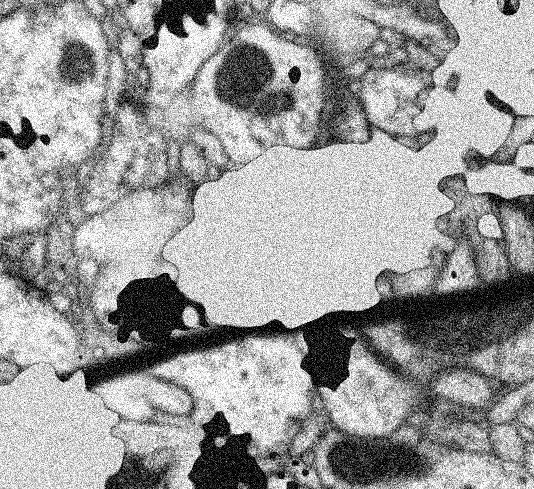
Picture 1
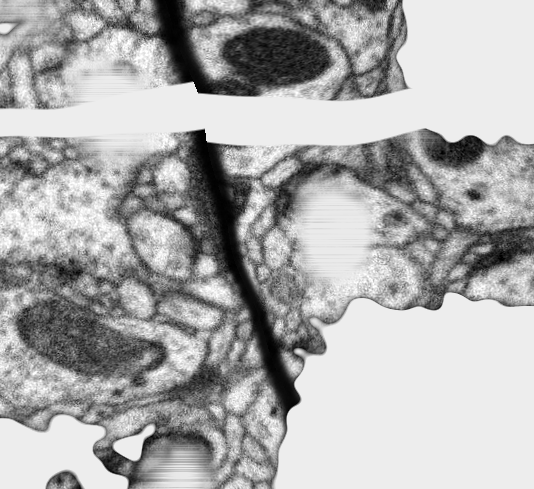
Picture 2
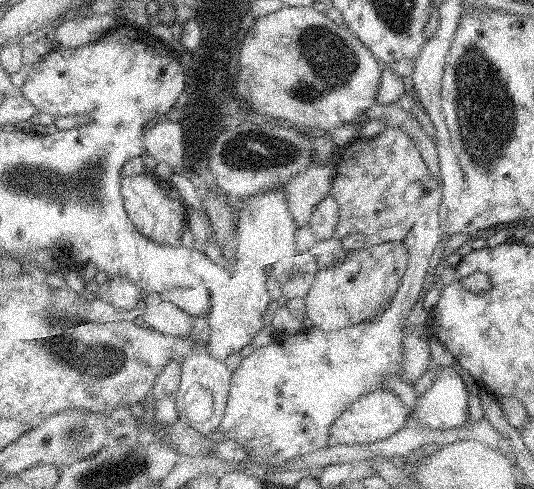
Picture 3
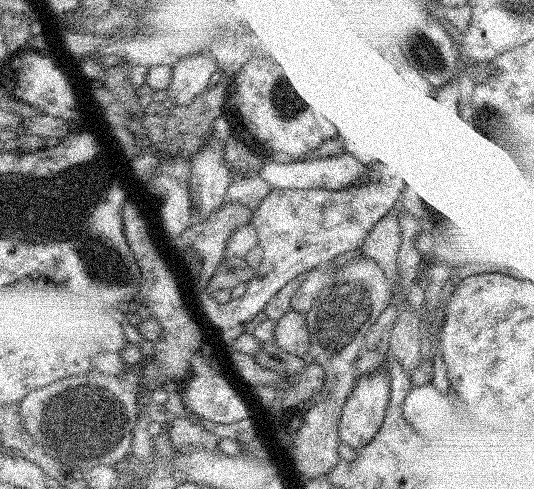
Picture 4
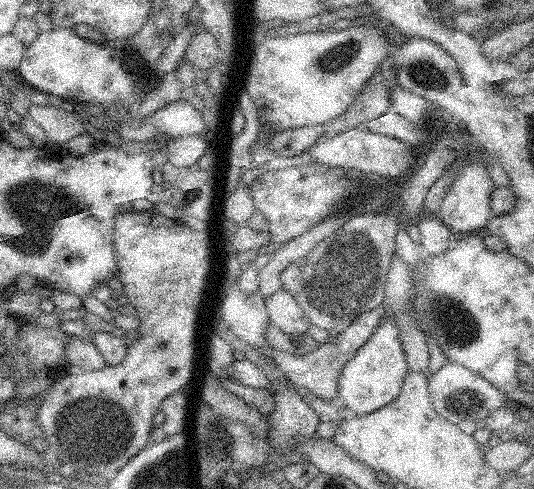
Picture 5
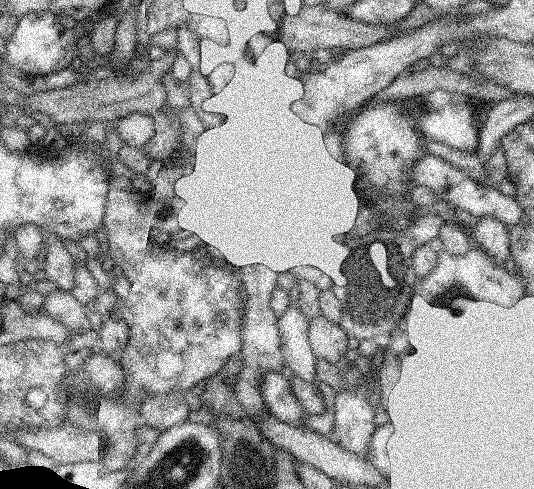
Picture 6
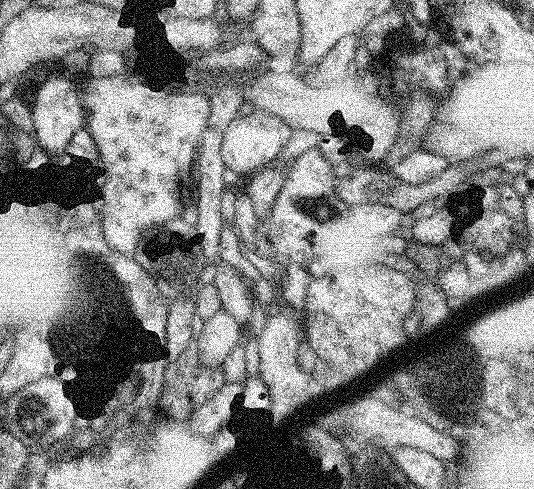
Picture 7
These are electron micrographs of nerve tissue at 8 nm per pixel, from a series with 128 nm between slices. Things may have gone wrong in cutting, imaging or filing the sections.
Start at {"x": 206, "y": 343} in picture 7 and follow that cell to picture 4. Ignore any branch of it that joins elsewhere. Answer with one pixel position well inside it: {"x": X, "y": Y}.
{"x": 292, "y": 335}

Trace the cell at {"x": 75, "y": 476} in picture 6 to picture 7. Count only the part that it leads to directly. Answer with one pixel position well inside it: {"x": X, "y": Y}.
{"x": 422, "y": 470}

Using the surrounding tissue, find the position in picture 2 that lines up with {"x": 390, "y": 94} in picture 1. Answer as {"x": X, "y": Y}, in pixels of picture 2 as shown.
{"x": 157, "y": 63}

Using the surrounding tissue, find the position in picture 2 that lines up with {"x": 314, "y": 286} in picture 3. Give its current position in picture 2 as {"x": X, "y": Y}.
{"x": 309, "y": 296}

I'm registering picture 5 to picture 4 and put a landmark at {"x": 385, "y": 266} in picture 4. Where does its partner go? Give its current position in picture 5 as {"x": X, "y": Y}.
{"x": 388, "y": 239}

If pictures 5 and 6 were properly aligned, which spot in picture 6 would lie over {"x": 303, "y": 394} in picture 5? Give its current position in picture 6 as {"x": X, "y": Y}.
{"x": 336, "y": 412}

